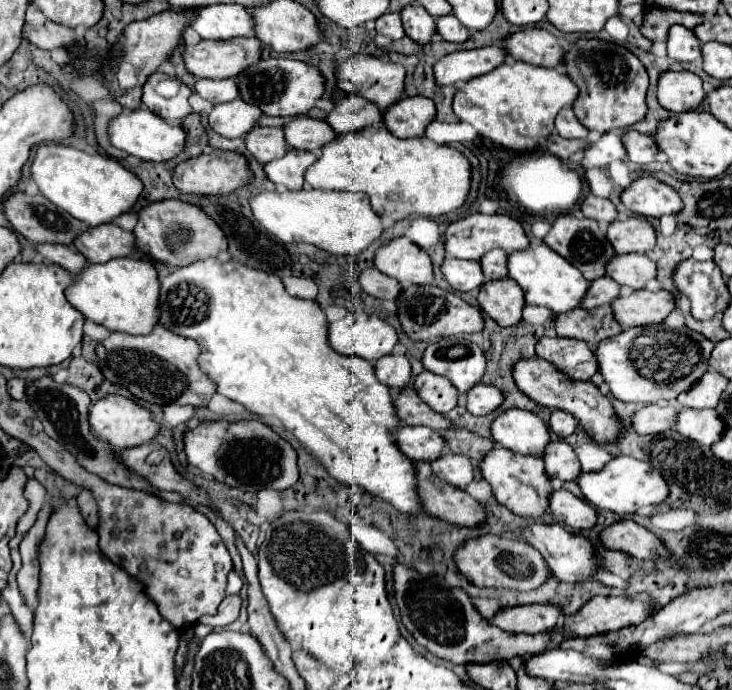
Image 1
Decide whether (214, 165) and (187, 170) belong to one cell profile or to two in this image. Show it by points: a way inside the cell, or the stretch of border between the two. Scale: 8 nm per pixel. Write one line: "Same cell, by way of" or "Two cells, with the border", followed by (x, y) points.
Same cell, by way of (197, 177)

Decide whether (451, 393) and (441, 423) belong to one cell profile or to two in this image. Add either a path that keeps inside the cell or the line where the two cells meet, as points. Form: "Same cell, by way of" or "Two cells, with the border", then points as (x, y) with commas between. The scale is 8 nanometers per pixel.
Two cells, with the border (411, 384), (422, 398), (422, 401), (425, 401), (436, 413), (444, 415)

